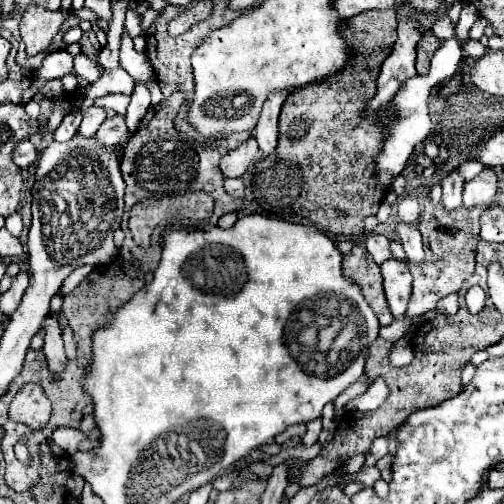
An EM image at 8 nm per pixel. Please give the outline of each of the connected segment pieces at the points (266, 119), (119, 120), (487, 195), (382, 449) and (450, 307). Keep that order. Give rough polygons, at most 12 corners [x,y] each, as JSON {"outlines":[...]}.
{"outlines":[[[290,90],[270,94],[256,124],[264,156],[278,144],[278,116]],[[124,116],[104,120],[96,138],[106,146],[128,140]],[[484,168],[476,178],[464,184],[464,204],[496,196],[498,176]],[[376,438],[362,468],[372,468],[388,454],[388,438]],[[458,294],[442,298],[434,310],[444,316],[458,312]]]}

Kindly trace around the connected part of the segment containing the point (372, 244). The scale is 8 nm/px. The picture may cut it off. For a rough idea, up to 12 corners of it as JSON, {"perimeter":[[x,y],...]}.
{"perimeter":[[382,234],[366,238],[376,264],[392,258],[390,240]]}

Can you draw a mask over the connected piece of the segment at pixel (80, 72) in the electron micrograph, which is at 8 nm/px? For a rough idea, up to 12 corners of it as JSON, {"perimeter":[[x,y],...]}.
{"perimeter":[[80,53],[74,58],[73,73],[95,81],[102,69]]}

